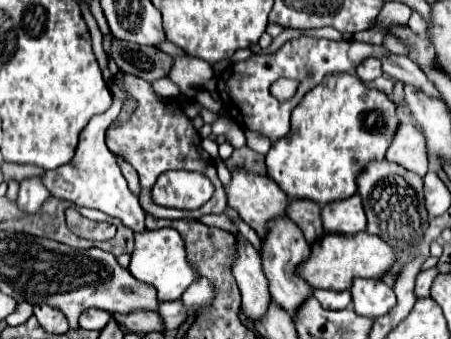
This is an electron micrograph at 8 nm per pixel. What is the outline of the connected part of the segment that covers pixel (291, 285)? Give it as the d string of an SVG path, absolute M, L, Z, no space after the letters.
M276 219L270 225L266 239L262 239L260 257L262 257L262 269L270 281L272 301L278 303L282 309L286 309L286 313L294 319L294 313L298 313L298 309L302 307L302 301L306 301L306 297L312 295L312 287L298 275L298 265L302 265L302 261L310 257L310 245L306 243L302 231L290 219L286 221Z

